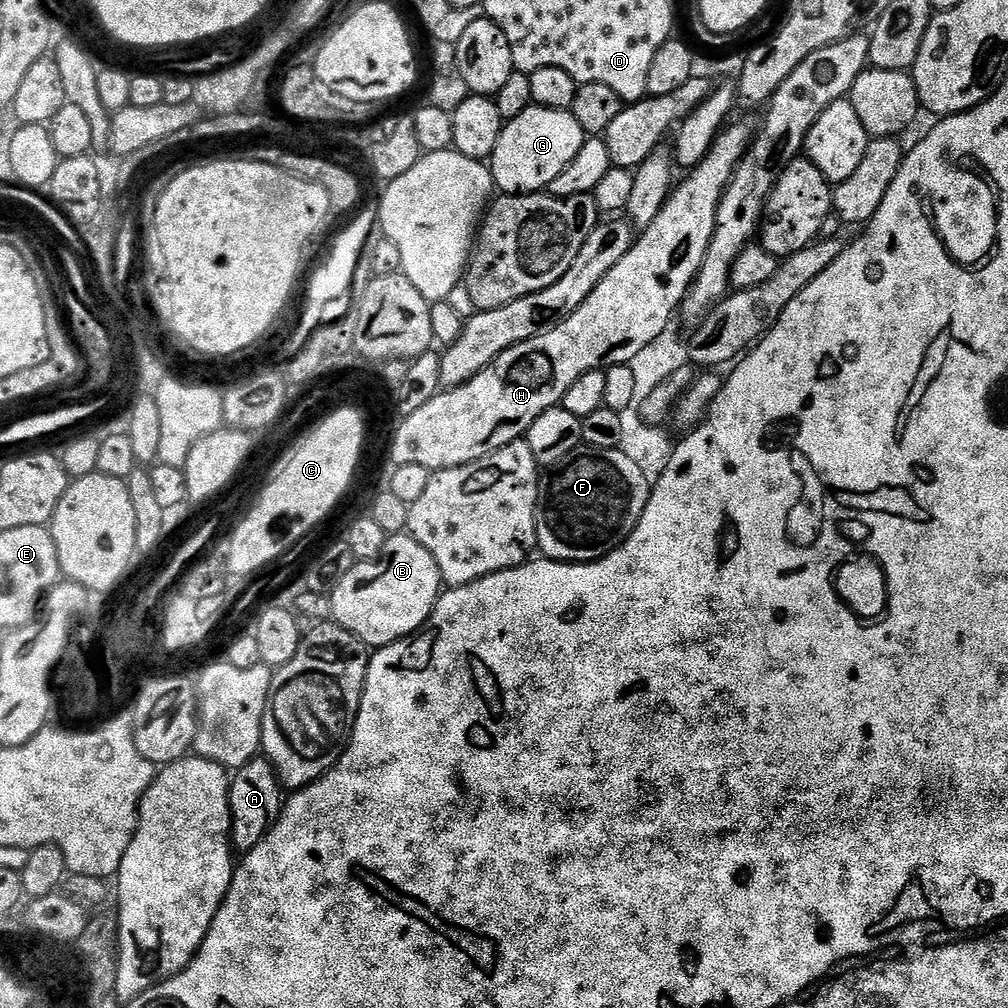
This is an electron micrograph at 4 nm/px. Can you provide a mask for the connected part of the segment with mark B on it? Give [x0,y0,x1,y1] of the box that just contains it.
[331,534,442,649]

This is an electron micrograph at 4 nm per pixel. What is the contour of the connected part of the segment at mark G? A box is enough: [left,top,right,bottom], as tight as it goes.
[490,106,586,194]

